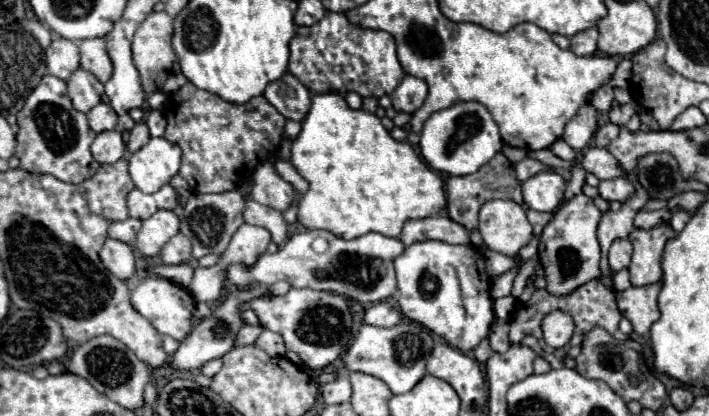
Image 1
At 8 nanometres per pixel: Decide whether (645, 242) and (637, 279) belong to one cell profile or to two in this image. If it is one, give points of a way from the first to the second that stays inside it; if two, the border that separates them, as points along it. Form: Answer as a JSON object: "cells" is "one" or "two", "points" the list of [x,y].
{"cells":"one","points":[[641,274]]}

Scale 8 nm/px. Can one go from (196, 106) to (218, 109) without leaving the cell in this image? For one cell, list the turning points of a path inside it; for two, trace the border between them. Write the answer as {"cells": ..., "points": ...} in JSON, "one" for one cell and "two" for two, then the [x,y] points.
{"cells":"one","points":[[207,110]]}

